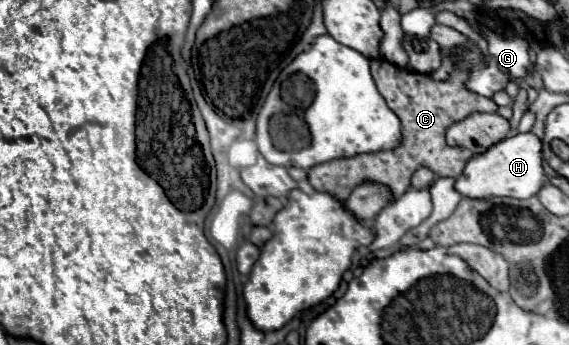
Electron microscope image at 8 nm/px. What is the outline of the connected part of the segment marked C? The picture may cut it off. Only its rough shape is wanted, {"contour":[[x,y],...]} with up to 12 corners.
{"contour":[[371,57],[401,147],[315,165],[309,185],[345,201],[375,181],[391,201],[421,167],[459,177],[473,155],[447,127],[495,101]]}

